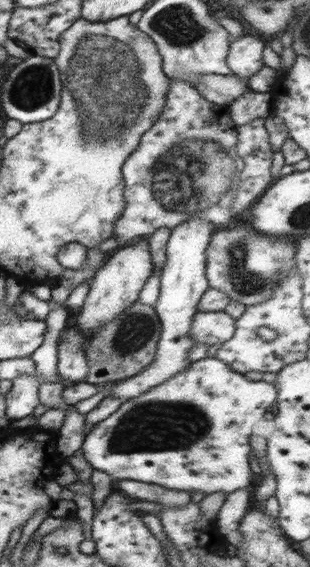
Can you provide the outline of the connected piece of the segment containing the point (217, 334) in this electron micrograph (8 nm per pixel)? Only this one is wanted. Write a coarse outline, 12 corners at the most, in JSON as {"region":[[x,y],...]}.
{"region":[[196,311],[195,344],[233,337],[236,319],[224,311]]}

